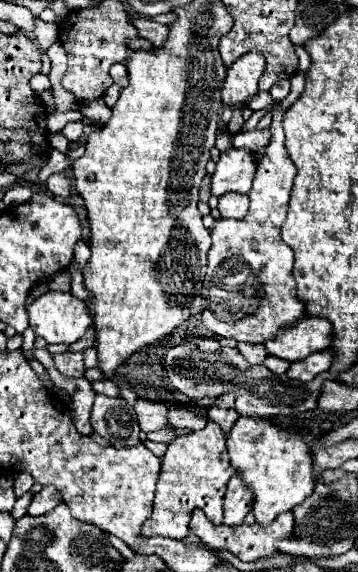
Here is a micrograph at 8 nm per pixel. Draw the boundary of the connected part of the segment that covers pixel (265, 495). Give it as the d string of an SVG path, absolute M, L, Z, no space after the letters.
M238 417L238 421L234 423L232 431L226 437L226 447L228 447L228 455L230 455L232 465L242 475L244 483L252 487L252 493L254 493L254 507L252 507L252 511L254 511L256 523L268 525L280 513L292 511L308 495L312 495L314 477L312 477L312 455L310 455L308 443L302 437L292 435L292 433L276 427L270 419L266 419L266 417Z

